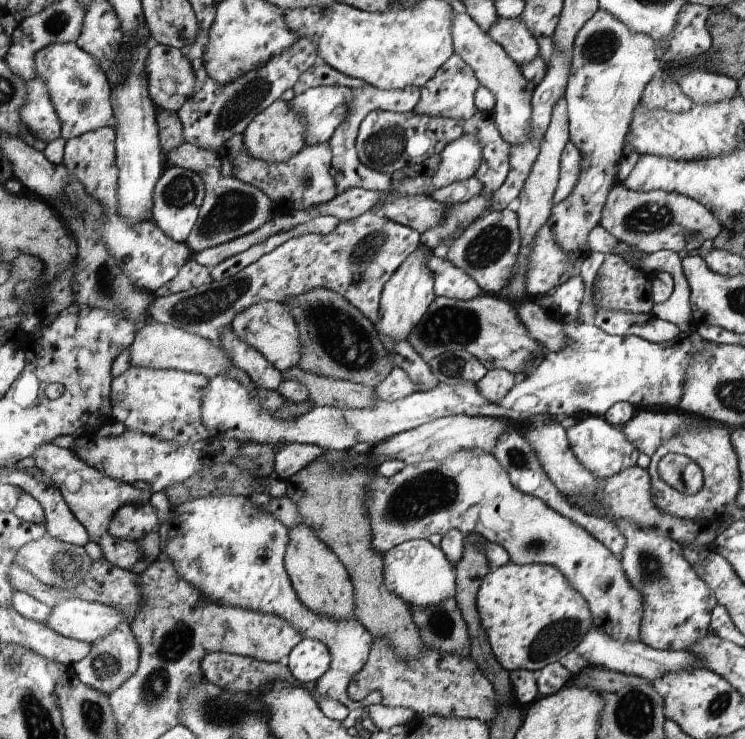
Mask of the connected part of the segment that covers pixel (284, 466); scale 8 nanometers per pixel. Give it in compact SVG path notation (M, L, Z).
M288 443L275 456L275 474L277 478L288 481L288 478L299 473L325 454L323 447L310 443Z

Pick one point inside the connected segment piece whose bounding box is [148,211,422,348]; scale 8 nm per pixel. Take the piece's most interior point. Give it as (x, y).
(356, 260)

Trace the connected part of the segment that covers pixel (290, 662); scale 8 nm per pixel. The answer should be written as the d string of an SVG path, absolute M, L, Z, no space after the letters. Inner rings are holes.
M303 639L285 662L296 681L302 685L314 684L331 668L331 651L323 642Z

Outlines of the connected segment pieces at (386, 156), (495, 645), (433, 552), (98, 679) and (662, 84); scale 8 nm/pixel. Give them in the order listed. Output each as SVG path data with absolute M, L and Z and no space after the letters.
M373 110L367 114L360 126L355 149L359 153L360 162L372 170L380 171L389 177L396 170L406 169L423 163L432 155L439 155L444 148L464 135L476 134L477 129L484 126L490 113L477 111L468 120L447 119L419 115L412 111L395 113L394 111Z
M530 562L523 565L518 563L506 563L499 566L494 571L491 571L483 578L483 584L480 585L478 594L478 607L479 615L482 618L483 627L488 639L491 643L491 649L497 661L508 671L515 671L518 669L528 669L531 671L539 672L546 665L558 662L562 656L566 656L568 652L572 652L583 641L584 636L592 626L592 613L590 603L580 594L579 591L571 585L571 582L564 576L563 571L558 570L556 566L547 565L544 563Z
M412 539L396 545L394 549L383 553L383 558L383 581L388 590L400 596L410 609L435 608L436 605L455 598L458 588L455 583L455 564L441 547L435 546L428 539Z
M128 623L118 625L118 628L107 637L94 642L86 658L74 664L69 672L78 677L83 683L109 695L120 688L139 668L141 650L139 642Z
M664 71L651 80L643 90L641 104L659 107L673 113L685 113L695 105L679 87L679 84Z

